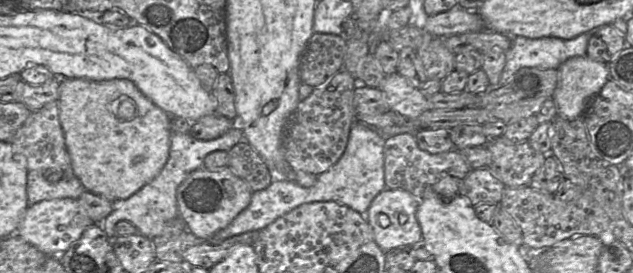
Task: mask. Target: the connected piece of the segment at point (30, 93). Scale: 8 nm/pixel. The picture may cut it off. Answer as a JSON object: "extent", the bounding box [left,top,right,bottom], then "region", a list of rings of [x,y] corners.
{"extent":[16,76,62,111],"region":[[[54,76],[43,84],[31,85],[21,79],[16,88],[16,102],[24,104],[31,111],[35,111],[47,103],[58,101],[62,80],[62,78]]]}

